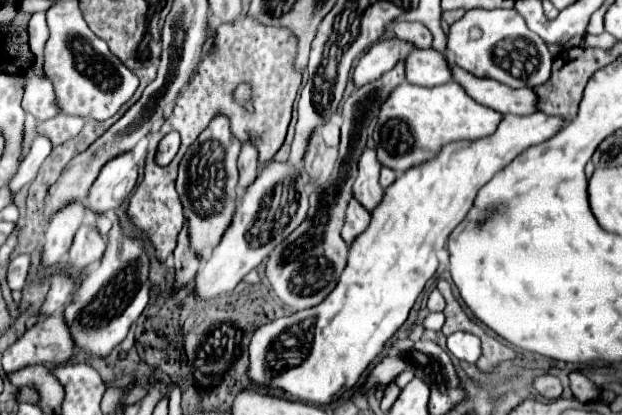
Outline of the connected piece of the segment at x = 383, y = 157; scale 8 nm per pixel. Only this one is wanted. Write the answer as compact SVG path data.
M405 81L393 89L381 105L379 121L373 129L377 159L381 165L403 173L405 169L411 169L411 165L419 165L419 161L435 157L439 147L449 141L479 139L495 133L501 117L501 113L471 99L455 81L431 89Z

